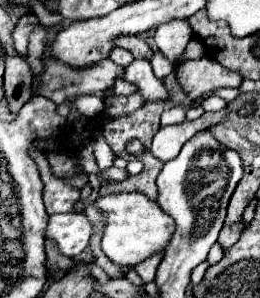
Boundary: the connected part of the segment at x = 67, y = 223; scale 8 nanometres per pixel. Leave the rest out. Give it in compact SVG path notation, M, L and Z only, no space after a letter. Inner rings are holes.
M83 213L51 215L45 237L51 237L59 251L67 257L77 257L89 247L93 225Z

